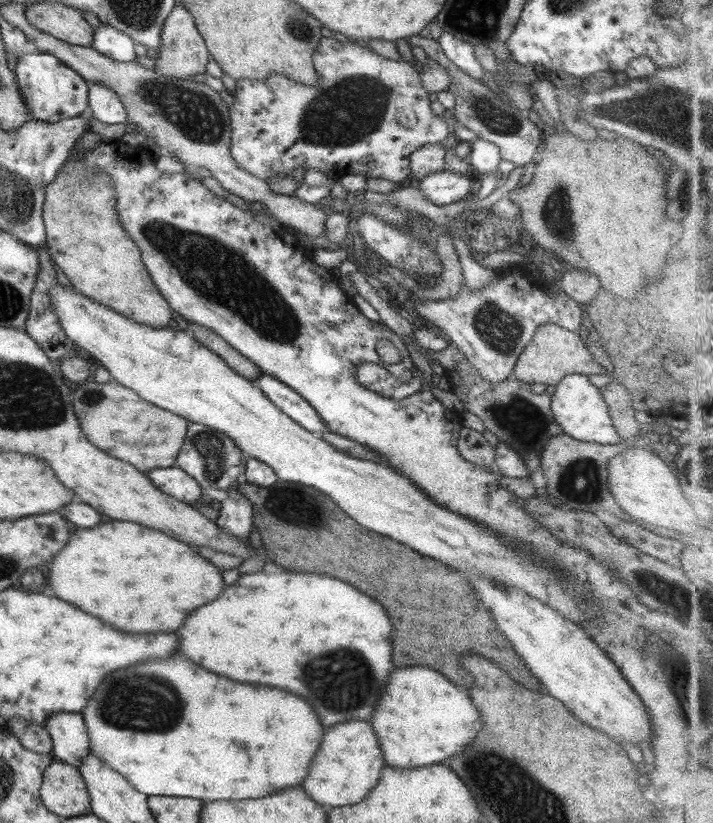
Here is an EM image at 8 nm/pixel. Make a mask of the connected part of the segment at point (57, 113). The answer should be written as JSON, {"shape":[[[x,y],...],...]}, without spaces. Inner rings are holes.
{"shape":[[[49,53],[26,54],[17,57],[13,70],[18,95],[33,120],[49,124],[75,118],[88,107],[88,85],[71,68]]]}

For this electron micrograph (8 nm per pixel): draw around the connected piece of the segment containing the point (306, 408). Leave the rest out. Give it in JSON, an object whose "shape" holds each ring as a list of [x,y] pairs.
{"shape":[[[262,374],[254,382],[255,386],[275,405],[285,416],[294,420],[301,428],[307,432],[319,435],[327,430],[321,417],[311,405],[301,398],[292,388],[279,382],[276,378],[267,374]]]}

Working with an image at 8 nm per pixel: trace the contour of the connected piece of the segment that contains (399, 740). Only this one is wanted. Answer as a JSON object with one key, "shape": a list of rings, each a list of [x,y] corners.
{"shape":[[[429,668],[394,669],[369,722],[378,738],[386,766],[419,768],[443,763],[463,752],[481,730],[481,718],[466,690]]]}

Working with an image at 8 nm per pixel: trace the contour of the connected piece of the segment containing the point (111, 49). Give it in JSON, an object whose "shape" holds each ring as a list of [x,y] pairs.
{"shape":[[[102,24],[93,29],[93,42],[90,48],[96,50],[105,58],[117,62],[129,62],[135,58],[133,40],[129,36],[117,32],[115,28]]]}

